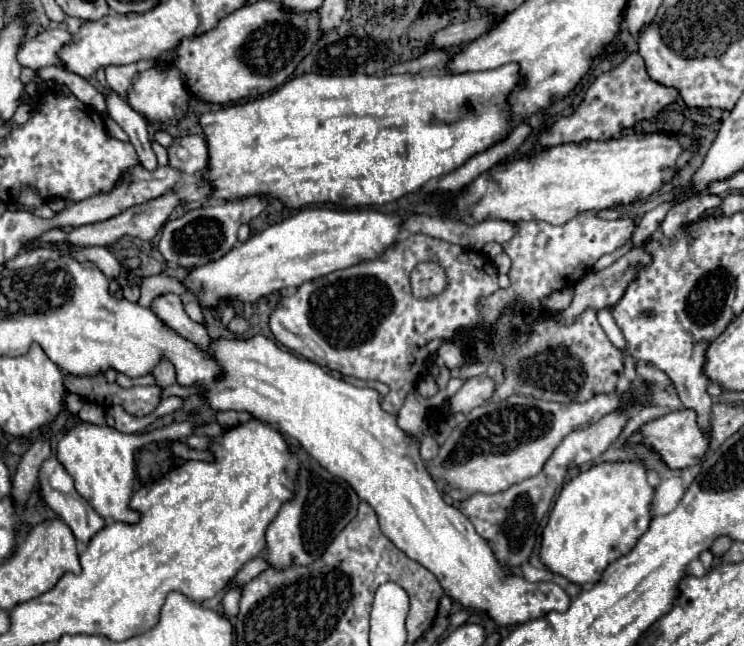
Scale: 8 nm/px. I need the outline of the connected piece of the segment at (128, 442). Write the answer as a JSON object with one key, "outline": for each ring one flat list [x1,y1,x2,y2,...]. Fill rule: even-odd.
{"outline":[[78,422,72,426,64,438,58,442,56,456,68,474,74,478,74,486,78,494,104,518,114,518,120,522,136,522,140,516,128,508,132,496,132,484,136,478,134,452,150,442,161,442,168,438,186,440,194,434,194,430,202,426,200,422,180,422,166,428,156,429,141,434,118,432,110,426,98,426,90,422]]}

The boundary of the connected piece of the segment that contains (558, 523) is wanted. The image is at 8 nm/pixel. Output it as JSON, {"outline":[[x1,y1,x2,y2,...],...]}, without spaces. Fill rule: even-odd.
{"outline":[[602,462,564,484,542,534,540,560,548,570,576,584,594,584,604,568,626,556,650,526,656,488,648,484,646,466,636,462]]}

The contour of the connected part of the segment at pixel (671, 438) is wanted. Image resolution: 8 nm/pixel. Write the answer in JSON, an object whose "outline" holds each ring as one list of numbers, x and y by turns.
{"outline":[[678,410,672,414,666,414,654,422,648,422,638,434,634,434,630,440,630,444,636,442,648,442,650,446,654,446,654,450,662,456,662,460,672,468,688,468,698,464,706,452,710,450,710,436,702,432,702,428,696,422,696,412,694,410]]}

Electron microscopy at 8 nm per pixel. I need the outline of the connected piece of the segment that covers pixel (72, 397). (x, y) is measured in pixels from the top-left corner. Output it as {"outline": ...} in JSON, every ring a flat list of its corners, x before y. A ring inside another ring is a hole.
{"outline":[[66,392,64,394,64,410,68,410,68,412,80,412,80,408,82,408,82,404,84,404,84,400,80,398,80,396,76,396,76,394,72,394,72,392]]}

